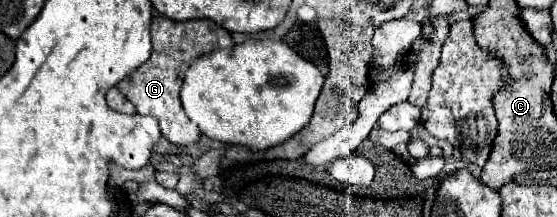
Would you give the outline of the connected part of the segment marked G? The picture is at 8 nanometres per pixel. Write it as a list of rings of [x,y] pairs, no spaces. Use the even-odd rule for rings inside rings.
[[[154,16],[150,26],[152,36],[152,56],[144,62],[130,78],[118,84],[120,92],[136,106],[138,114],[154,116],[160,124],[162,136],[178,146],[192,146],[200,140],[200,130],[196,124],[188,120],[182,110],[180,102],[180,88],[186,68],[190,68],[192,60],[210,54],[214,50],[226,50],[234,46],[234,40],[228,30],[220,28],[210,20],[188,20],[188,22],[174,22],[166,16]]]

